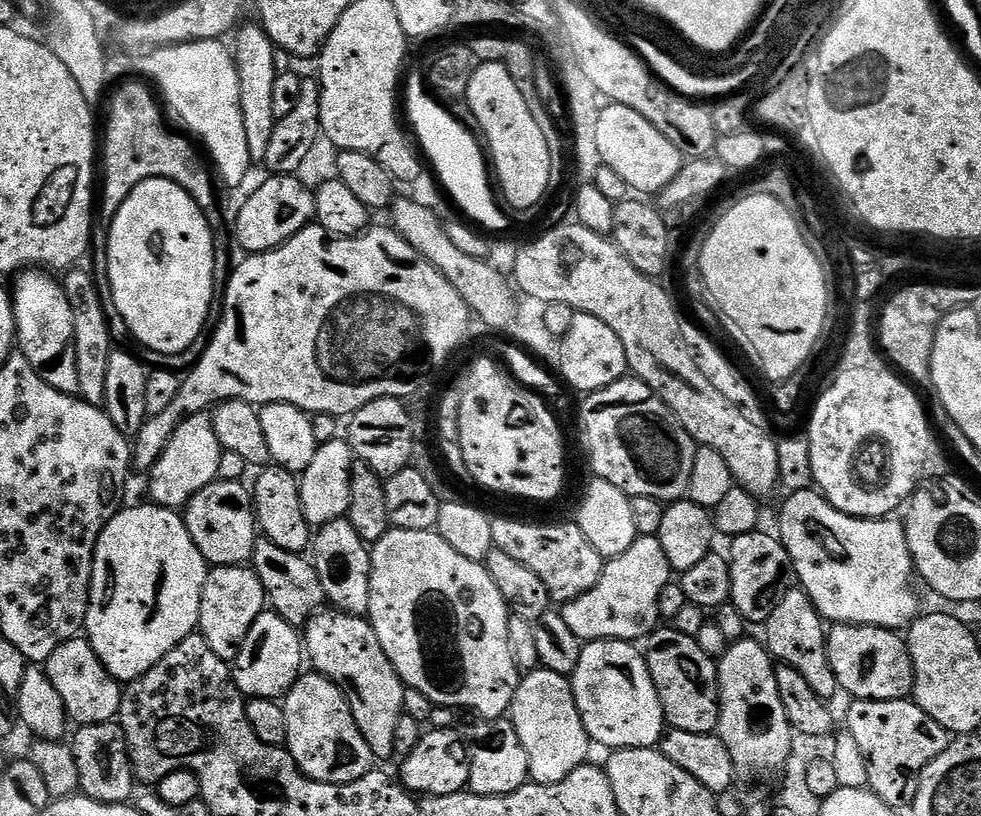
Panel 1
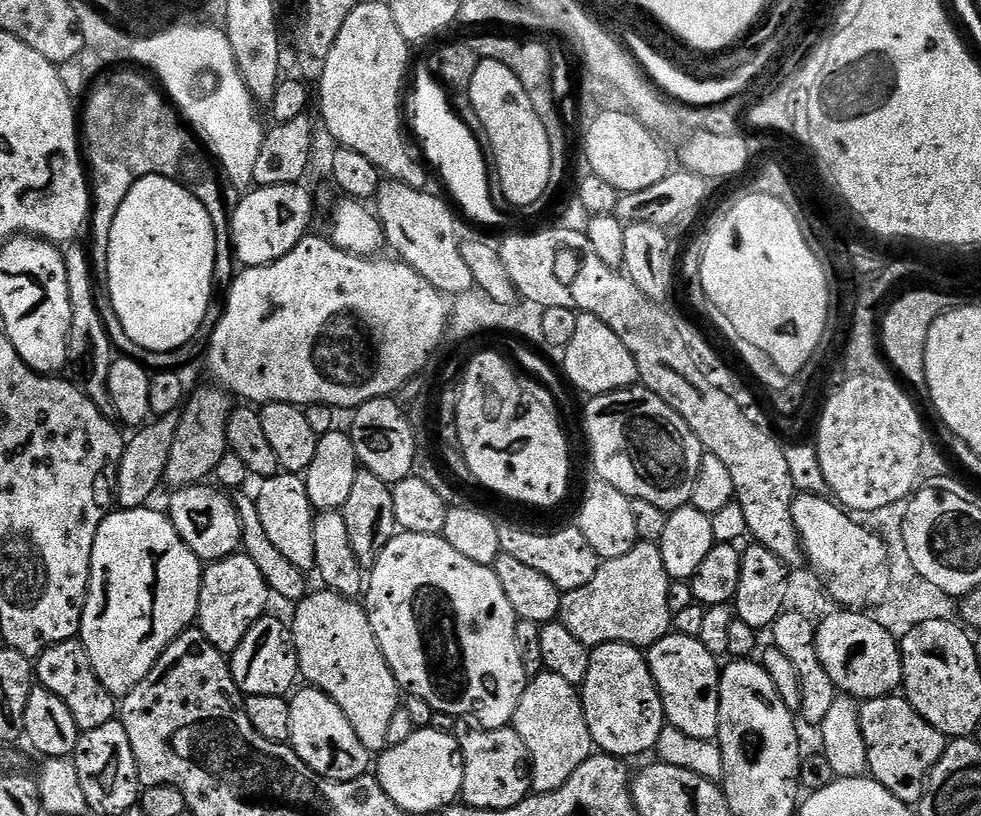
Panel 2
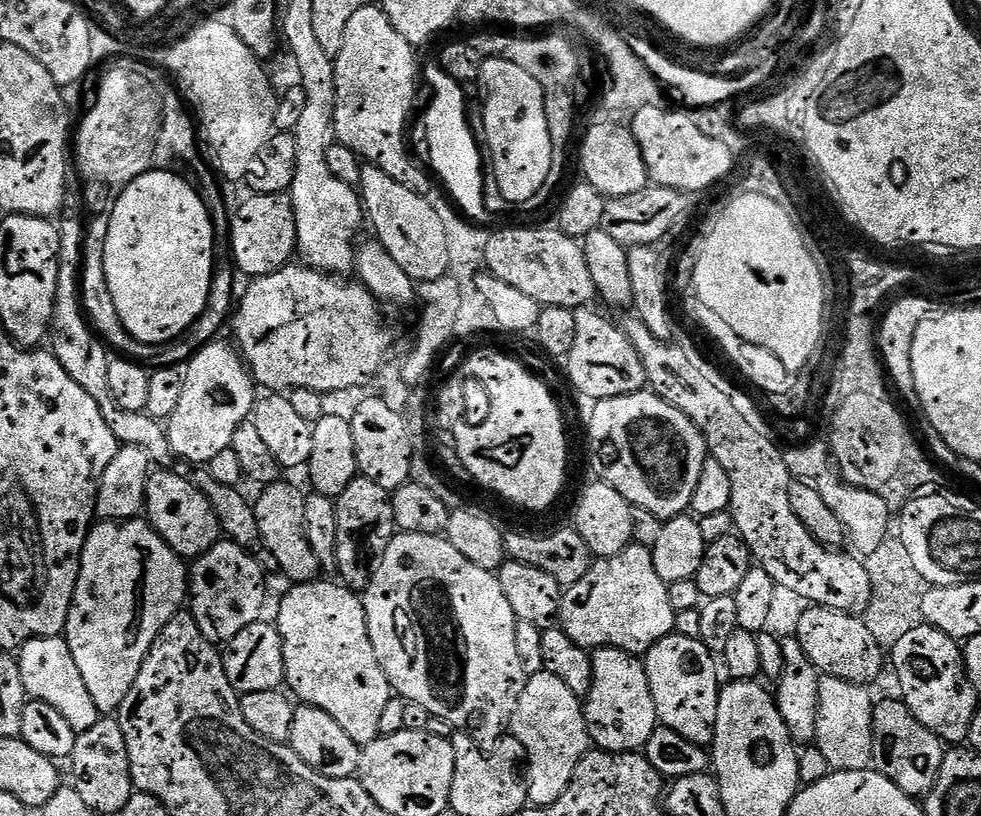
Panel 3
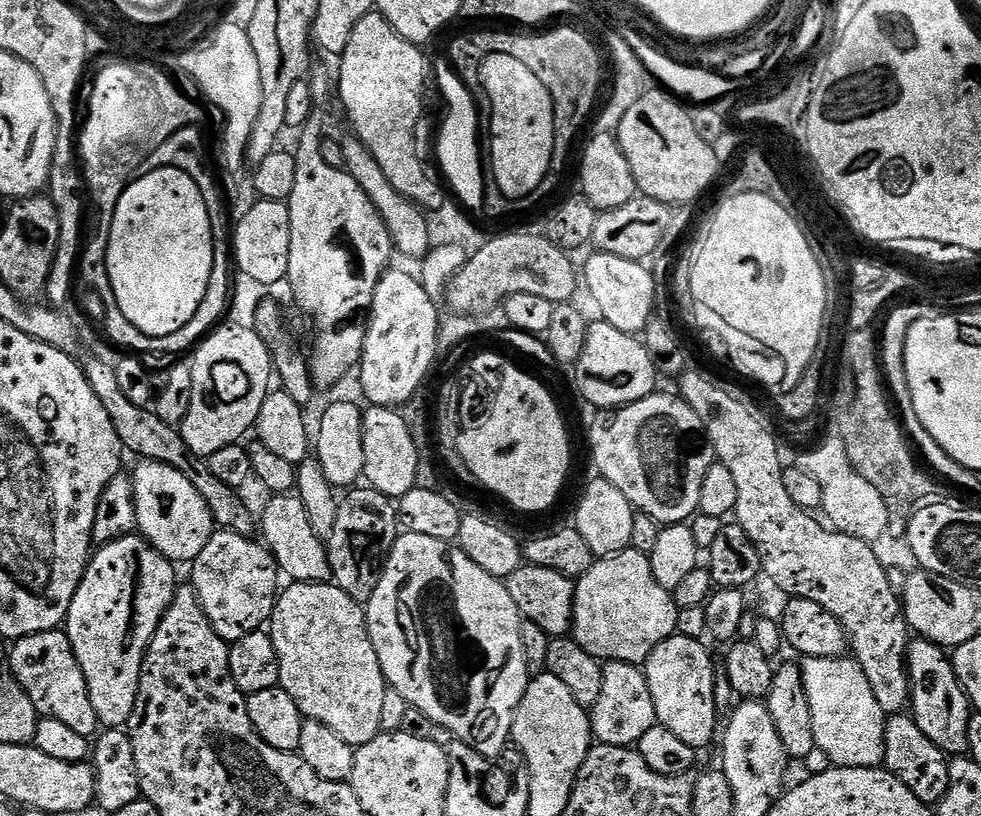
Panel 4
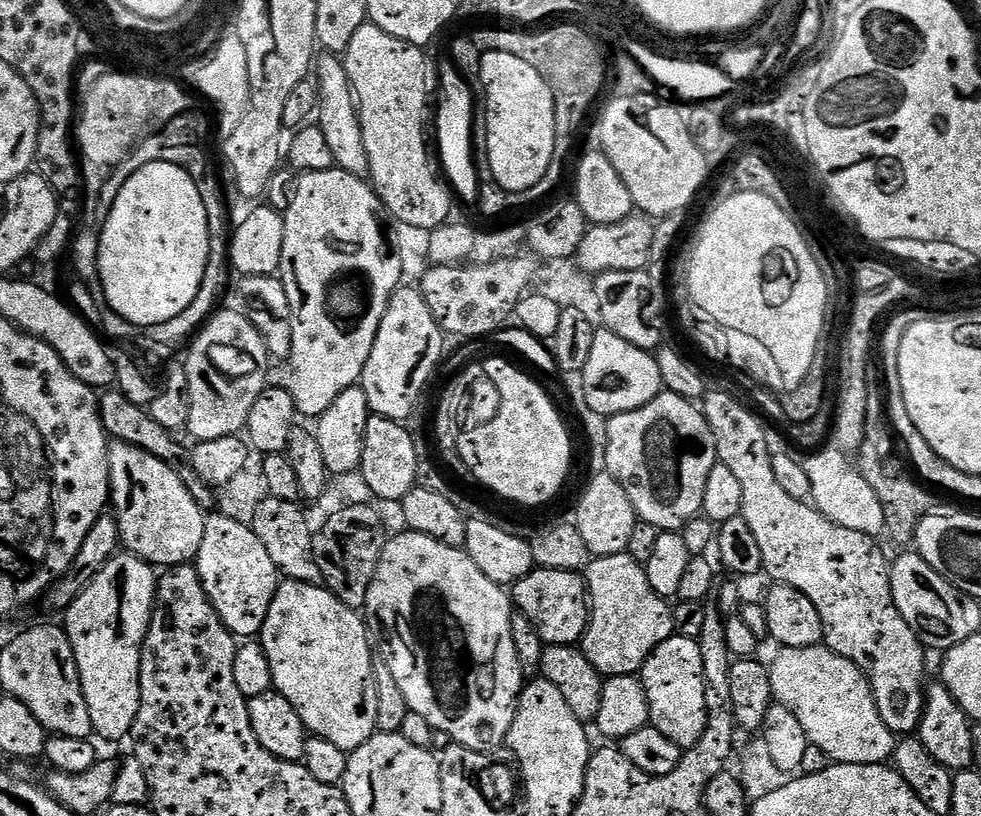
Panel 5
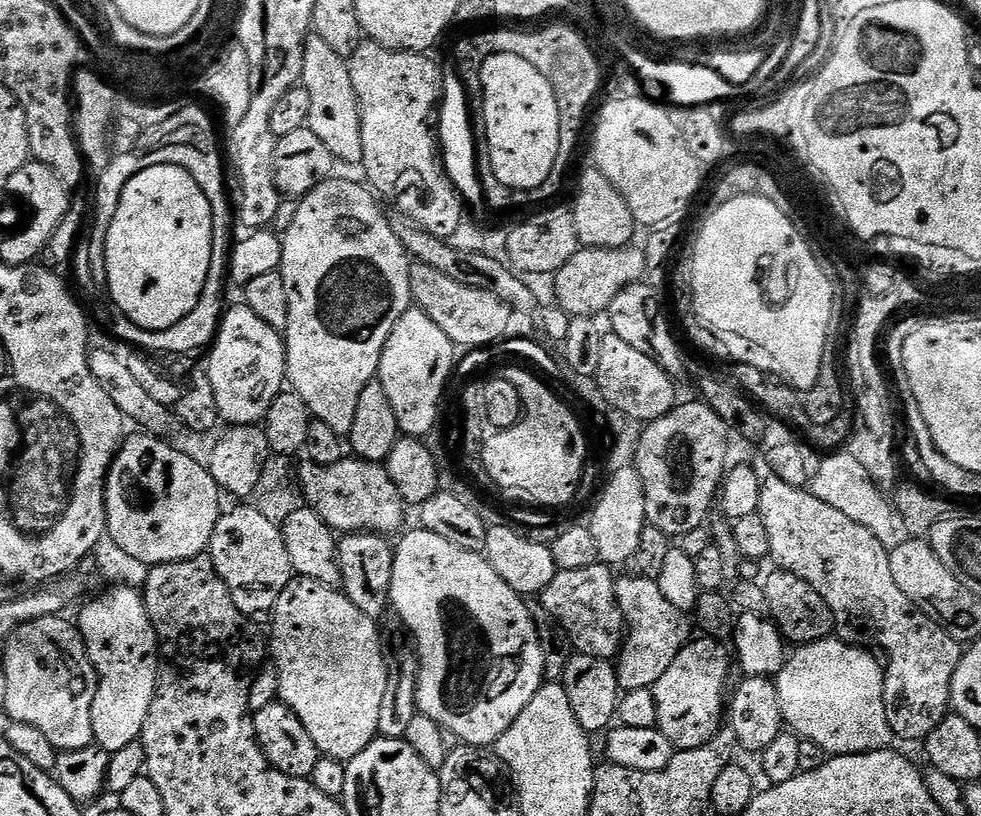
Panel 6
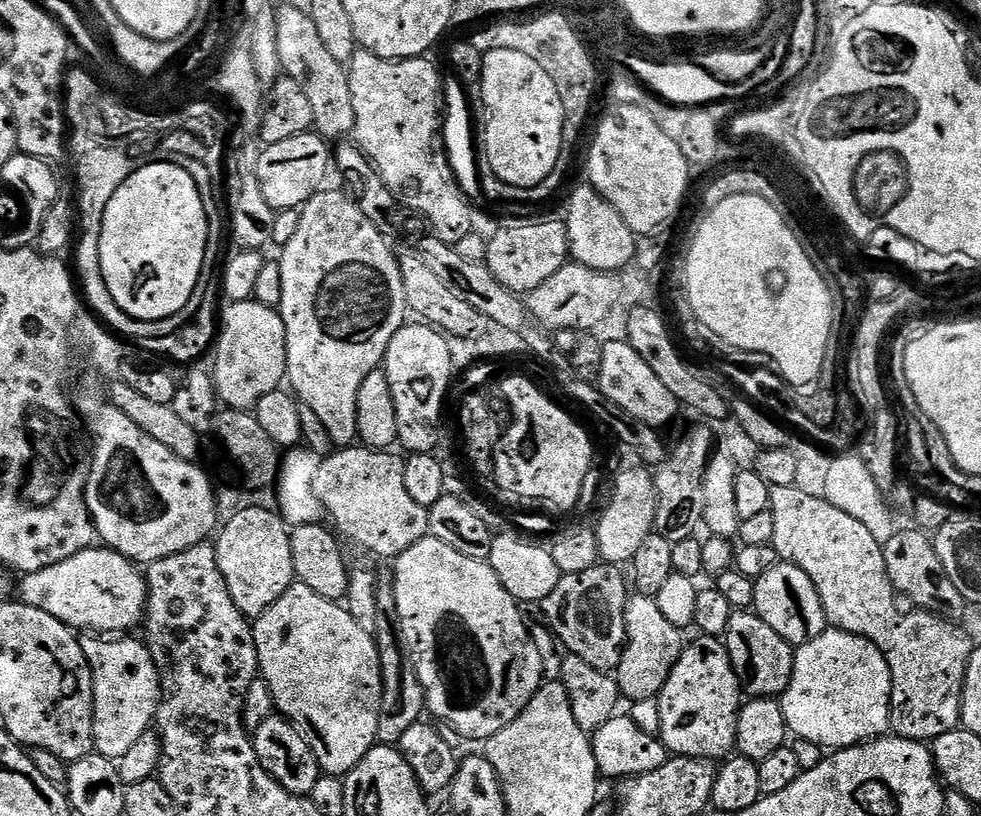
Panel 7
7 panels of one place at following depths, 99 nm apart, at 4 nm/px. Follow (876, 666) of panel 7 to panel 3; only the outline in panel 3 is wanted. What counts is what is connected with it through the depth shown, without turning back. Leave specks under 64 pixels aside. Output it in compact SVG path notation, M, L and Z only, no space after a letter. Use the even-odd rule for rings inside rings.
M825 675L820 681L820 705L818 706L818 714L816 715L816 739L814 741L815 747L820 747L820 756L829 765L829 769L837 772L845 772L846 770L862 770L869 767L874 760L874 752L872 756L872 720L874 721L874 699L868 693L869 689L862 684L851 684L848 680L841 680L839 676Z

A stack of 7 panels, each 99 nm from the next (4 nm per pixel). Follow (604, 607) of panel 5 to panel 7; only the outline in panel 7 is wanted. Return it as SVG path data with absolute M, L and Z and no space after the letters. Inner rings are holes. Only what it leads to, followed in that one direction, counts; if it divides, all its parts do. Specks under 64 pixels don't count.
M636 594L629 599L626 606L626 634L628 643L624 646L620 665L614 673L620 695L628 702L657 699L678 658L684 653L685 633L664 617L653 597Z

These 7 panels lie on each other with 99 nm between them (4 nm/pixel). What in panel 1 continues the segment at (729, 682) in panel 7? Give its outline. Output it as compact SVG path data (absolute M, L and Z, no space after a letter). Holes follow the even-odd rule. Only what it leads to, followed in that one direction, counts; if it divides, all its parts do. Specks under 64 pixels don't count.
M660 626L647 637L646 659L652 675L658 698L664 707L664 719L672 728L690 730L694 734L715 733L716 723L720 721L720 689L718 687L718 664L713 657L707 656L698 646L695 636L679 633L673 626Z

